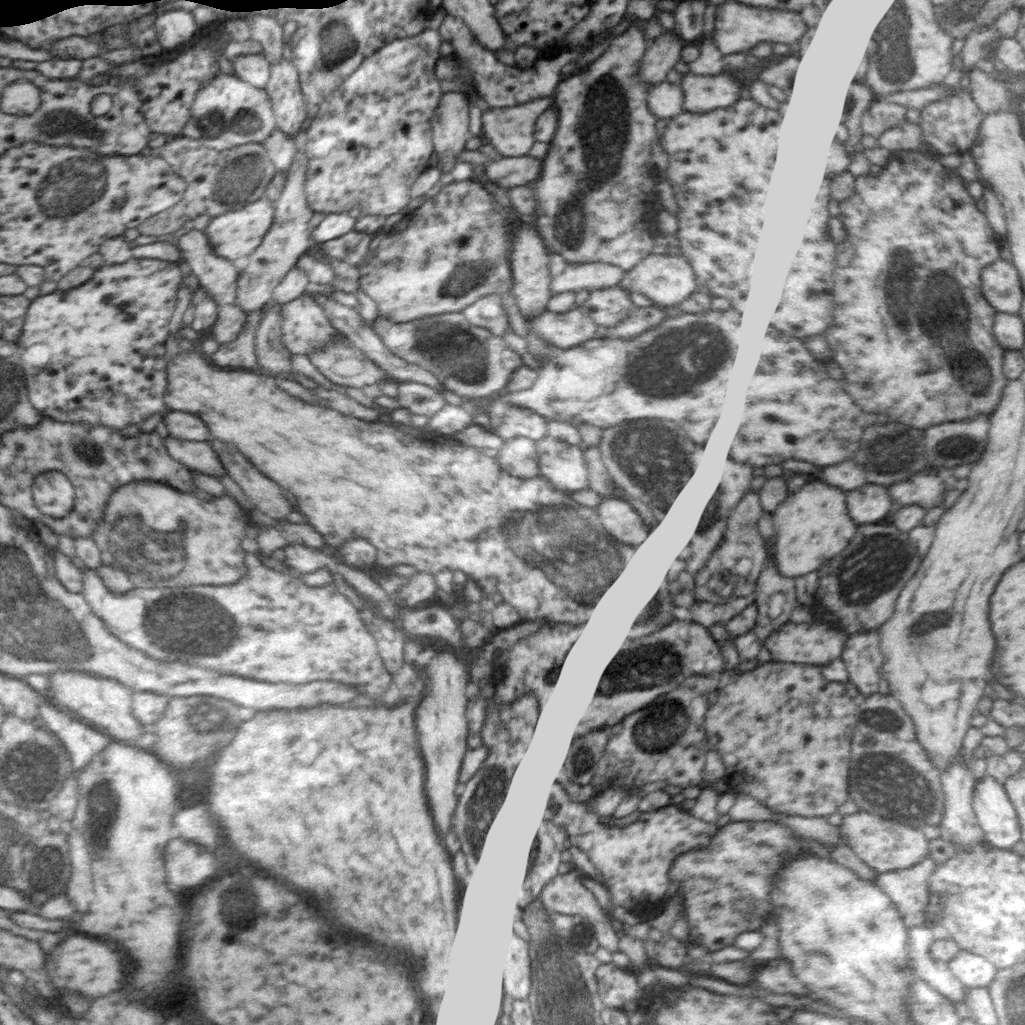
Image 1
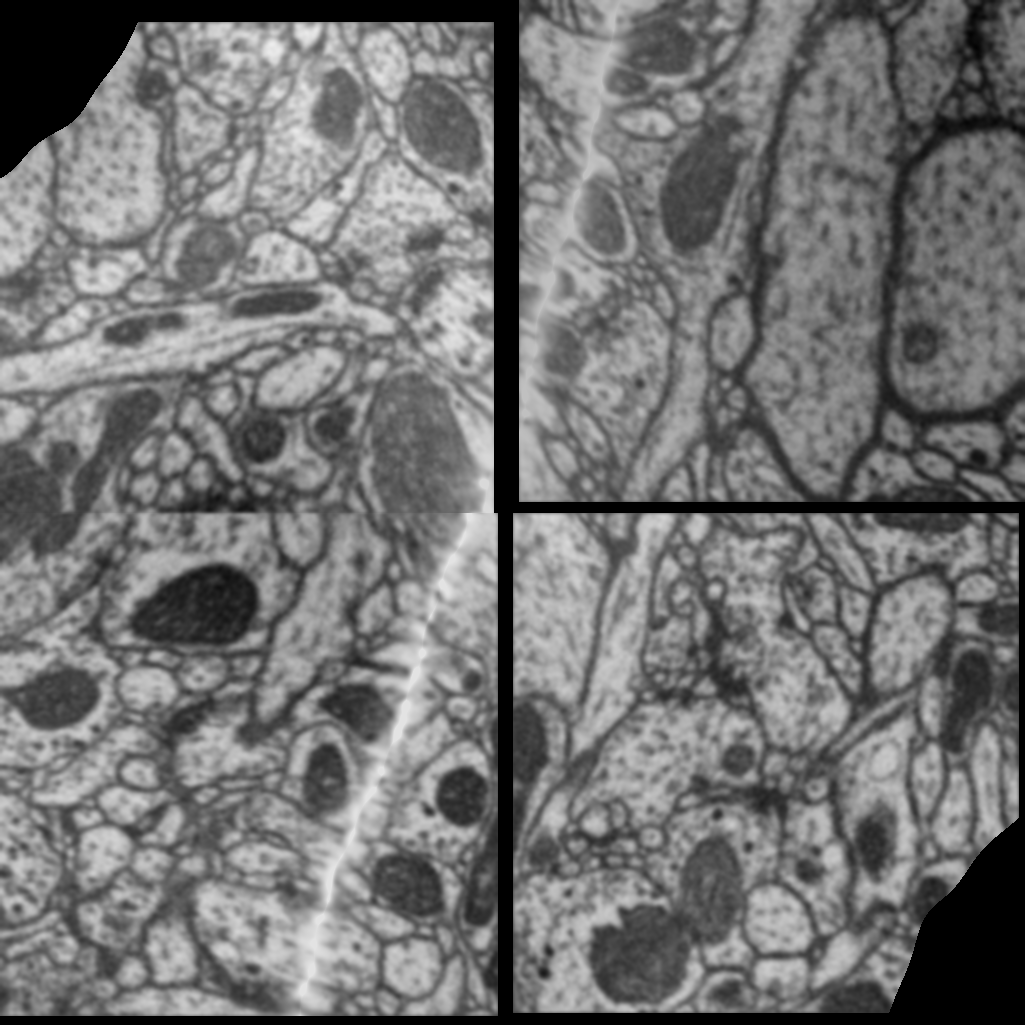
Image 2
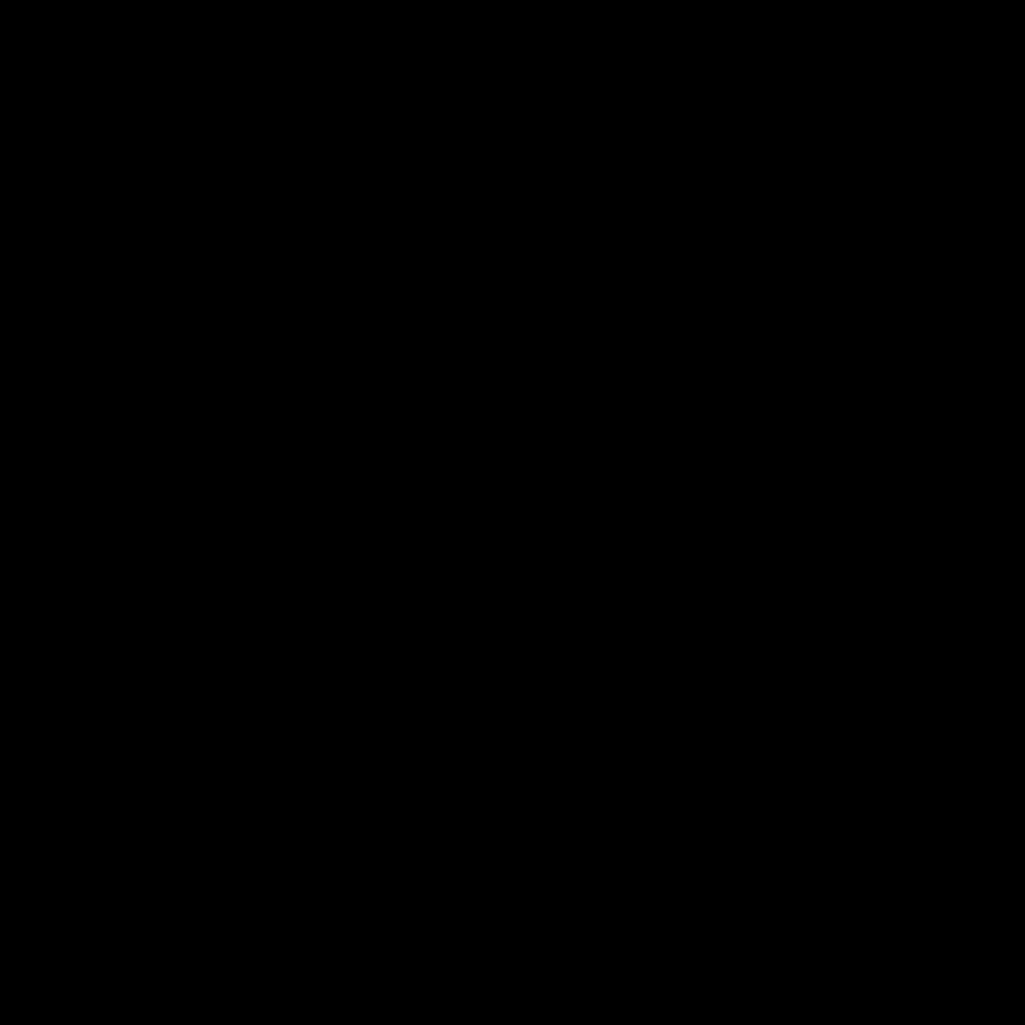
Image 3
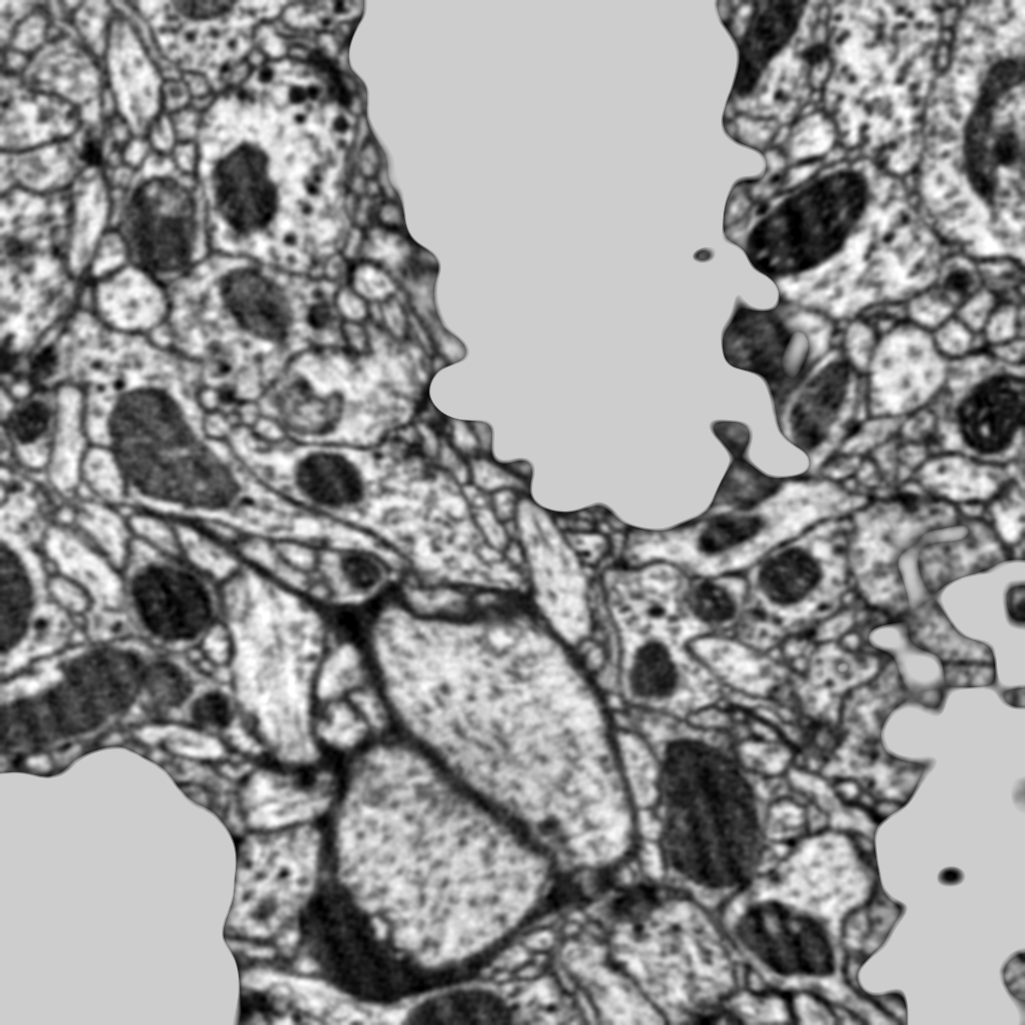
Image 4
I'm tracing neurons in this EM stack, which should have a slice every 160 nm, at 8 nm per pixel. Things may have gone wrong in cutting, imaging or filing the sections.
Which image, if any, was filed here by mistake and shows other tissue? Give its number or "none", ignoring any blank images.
none

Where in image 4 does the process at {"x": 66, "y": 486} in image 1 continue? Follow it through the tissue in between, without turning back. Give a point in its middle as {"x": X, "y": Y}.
{"x": 140, "y": 398}

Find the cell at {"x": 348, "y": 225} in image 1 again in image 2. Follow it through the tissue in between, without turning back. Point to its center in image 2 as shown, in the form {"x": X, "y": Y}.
{"x": 387, "y": 925}

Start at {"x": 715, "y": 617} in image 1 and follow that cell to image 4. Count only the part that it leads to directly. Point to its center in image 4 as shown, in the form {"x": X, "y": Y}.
{"x": 874, "y": 432}

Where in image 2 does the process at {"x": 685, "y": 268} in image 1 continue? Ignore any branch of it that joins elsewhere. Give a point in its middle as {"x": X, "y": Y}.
{"x": 149, "y": 692}

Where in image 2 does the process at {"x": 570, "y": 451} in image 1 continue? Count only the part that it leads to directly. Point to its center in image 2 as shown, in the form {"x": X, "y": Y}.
{"x": 371, "y": 617}

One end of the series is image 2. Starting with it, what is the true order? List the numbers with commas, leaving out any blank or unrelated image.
2, 4, 1

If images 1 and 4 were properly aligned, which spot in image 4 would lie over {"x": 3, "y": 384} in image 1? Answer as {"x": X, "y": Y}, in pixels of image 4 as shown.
{"x": 187, "y": 232}

